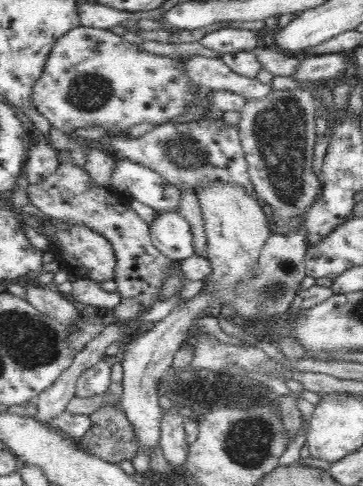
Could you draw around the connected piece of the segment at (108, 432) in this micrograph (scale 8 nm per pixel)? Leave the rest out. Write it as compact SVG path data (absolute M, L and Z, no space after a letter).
M104 405L89 418L91 430L78 443L90 454L119 464L123 459L132 460L138 453L139 443L135 431L121 407Z

